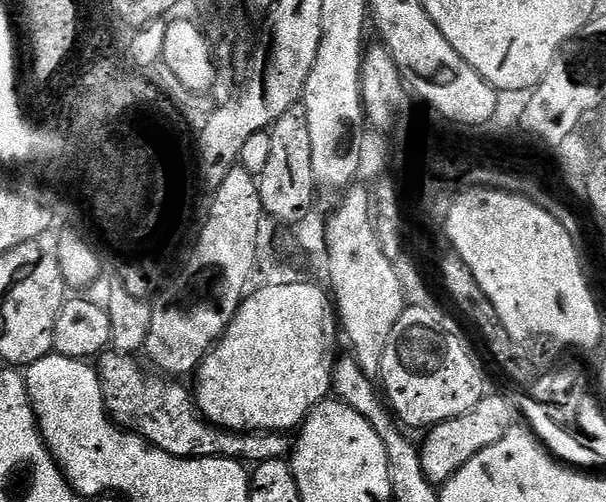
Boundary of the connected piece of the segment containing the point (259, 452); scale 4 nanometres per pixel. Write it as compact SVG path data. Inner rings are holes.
M109 349L95 363L97 380L105 398L105 410L118 427L140 435L154 447L163 449L163 453L171 453L180 459L230 459L256 465L285 459L290 454L288 434L280 431L228 431L215 427L197 410L190 388L188 391L181 384L184 382L170 381L157 373L148 375L135 360L132 354Z

